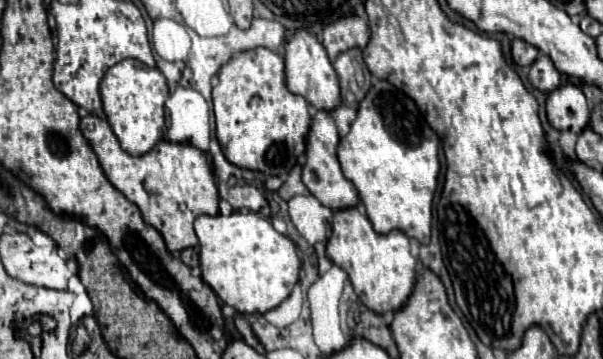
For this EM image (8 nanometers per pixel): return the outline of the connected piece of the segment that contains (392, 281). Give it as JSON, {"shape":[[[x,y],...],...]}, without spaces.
{"shape":[[[360,207],[332,211],[330,227],[332,233],[326,243],[326,255],[348,273],[360,301],[380,315],[384,311],[400,309],[406,303],[406,297],[410,297],[410,289],[414,287],[416,277],[416,259],[410,253],[408,237],[398,229],[392,229],[384,235],[376,233]]]}

